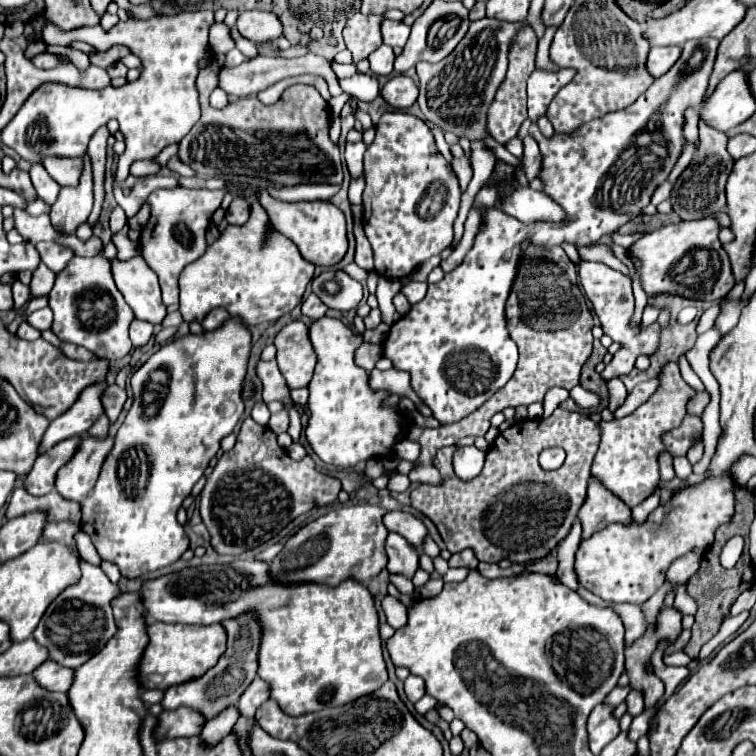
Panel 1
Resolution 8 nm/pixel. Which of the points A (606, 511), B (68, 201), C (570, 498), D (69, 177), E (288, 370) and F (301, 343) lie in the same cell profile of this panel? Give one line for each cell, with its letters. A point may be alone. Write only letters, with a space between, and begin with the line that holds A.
A
B
C
D
E F

